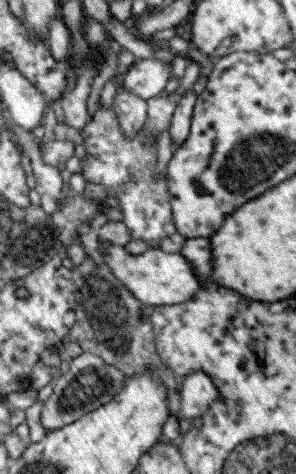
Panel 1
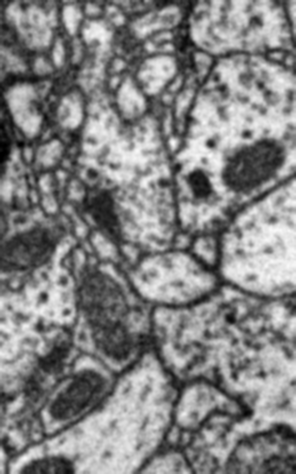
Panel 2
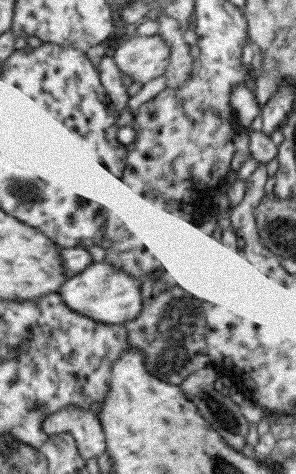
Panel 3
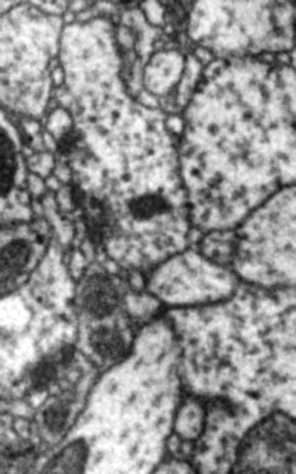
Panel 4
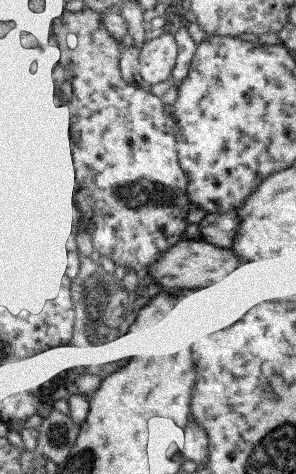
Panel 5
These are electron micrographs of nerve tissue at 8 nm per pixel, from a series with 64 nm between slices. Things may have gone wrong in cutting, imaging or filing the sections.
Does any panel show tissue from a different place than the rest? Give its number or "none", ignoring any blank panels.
none

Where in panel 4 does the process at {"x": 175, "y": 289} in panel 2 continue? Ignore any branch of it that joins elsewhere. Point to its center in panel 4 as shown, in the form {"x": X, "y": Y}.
{"x": 187, "y": 280}

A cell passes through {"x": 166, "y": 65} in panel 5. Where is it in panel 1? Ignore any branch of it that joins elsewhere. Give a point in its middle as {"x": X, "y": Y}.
{"x": 148, "y": 78}

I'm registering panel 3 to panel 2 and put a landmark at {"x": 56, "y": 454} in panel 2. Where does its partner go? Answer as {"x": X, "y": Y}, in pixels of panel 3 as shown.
{"x": 232, "y": 463}

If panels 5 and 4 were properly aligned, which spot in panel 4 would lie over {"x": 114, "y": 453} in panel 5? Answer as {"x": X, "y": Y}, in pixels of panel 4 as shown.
{"x": 109, "y": 440}

